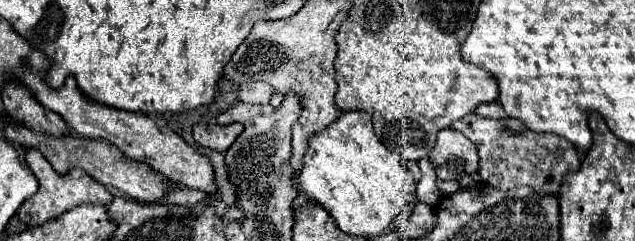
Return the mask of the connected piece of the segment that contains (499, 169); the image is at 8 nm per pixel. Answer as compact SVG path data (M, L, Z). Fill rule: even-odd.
M465 115L463 119L453 123L453 129L461 131L465 137L469 137L477 149L479 149L479 175L483 183L499 187L499 189L511 189L517 185L533 187L541 193L559 193L563 173L573 171L579 167L581 159L573 143L557 137L557 135L539 135L533 133L521 123L519 119L487 119L481 115Z

